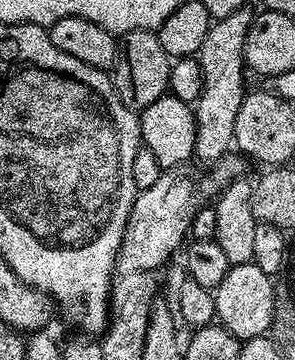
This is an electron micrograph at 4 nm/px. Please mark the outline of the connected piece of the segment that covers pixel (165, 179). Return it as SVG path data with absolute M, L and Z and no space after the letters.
M163 173L160 181L152 185L152 189L144 189L134 196L132 213L128 217L128 225L124 229L122 244L118 250L118 261L116 271L118 275L128 273L140 273L141 271L157 272L158 267L162 267L174 255L174 250L183 246L190 229L190 219L194 215L195 208L190 207L190 202L194 199L194 191L190 188L190 183L186 179L181 179L178 173Z

